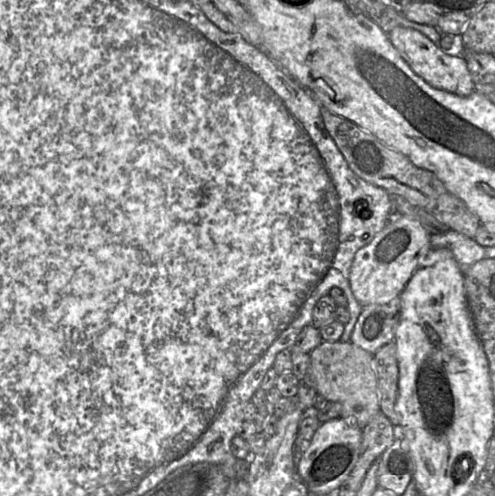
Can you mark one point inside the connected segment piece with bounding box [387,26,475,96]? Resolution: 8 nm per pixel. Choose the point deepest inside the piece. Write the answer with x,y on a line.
449,73

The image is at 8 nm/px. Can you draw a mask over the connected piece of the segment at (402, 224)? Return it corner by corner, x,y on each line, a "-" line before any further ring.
402,216
396,221
387,223
355,254
349,273
350,287
354,297
362,306
367,306
384,304
400,296
431,248
430,233
417,219

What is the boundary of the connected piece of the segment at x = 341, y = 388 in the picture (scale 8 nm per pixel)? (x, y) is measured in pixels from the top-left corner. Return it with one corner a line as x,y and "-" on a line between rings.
322,341
310,352
309,375
318,395
341,404
340,417
363,429
380,410
373,354
350,341

